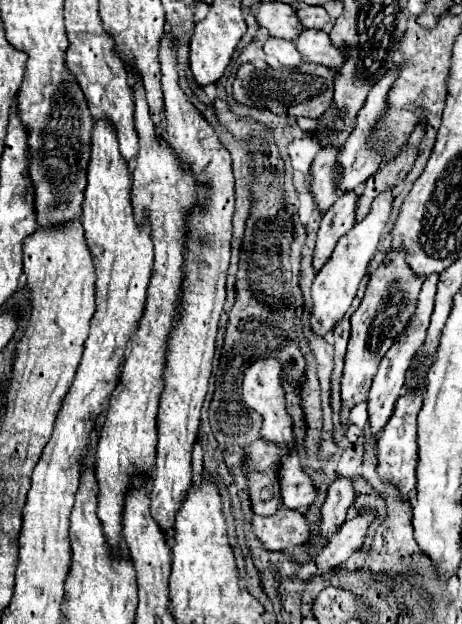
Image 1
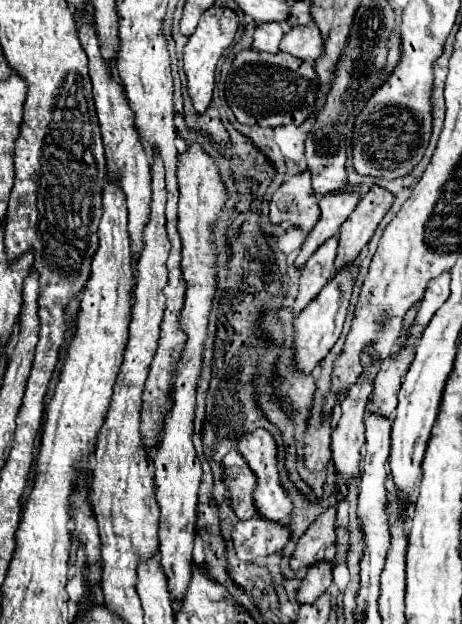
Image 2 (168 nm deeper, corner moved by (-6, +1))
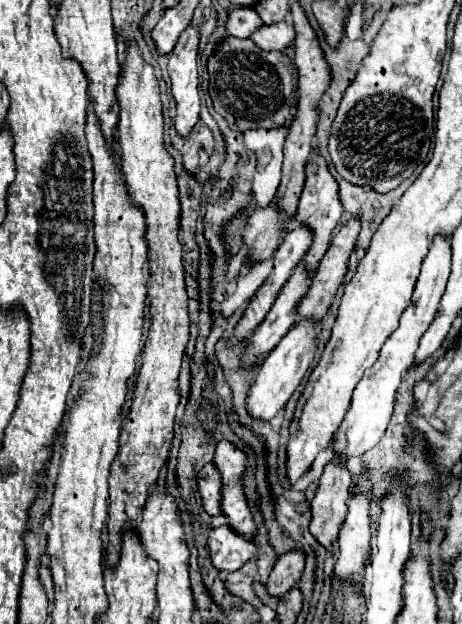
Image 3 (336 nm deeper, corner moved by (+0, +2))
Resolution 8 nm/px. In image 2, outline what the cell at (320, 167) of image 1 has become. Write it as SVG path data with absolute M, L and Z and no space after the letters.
M302 171L284 181L270 201L270 219L280 225L298 225L310 231L318 223L318 201L310 187L310 171Z

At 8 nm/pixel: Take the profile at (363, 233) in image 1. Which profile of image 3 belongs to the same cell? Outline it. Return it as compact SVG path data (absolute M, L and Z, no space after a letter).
M304 318L298 322L298 326L292 326L290 332L282 338L282 342L268 354L268 358L264 358L264 362L258 370L258 376L256 376L254 384L250 386L248 398L246 398L246 412L252 418L270 422L276 416L276 412L280 408L284 408L284 404L288 402L292 392L298 388L300 380L304 378L304 374L308 372L308 368L314 360L318 334L320 334L320 324L316 324L310 318Z

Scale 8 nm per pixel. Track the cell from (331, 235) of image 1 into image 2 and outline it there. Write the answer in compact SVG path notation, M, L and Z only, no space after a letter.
M338 237L328 239L318 247L318 251L306 261L302 277L300 277L300 291L294 303L294 315L298 315L326 285L330 275L334 275L334 259L338 249Z

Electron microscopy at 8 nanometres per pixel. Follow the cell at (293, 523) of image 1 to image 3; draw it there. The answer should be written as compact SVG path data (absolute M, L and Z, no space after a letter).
M218 526L208 536L208 552L212 566L220 572L234 572L246 564L258 550L254 542L236 534L230 526Z

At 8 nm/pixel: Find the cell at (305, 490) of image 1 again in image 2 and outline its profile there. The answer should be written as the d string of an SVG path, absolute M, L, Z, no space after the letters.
M256 429L250 435L244 435L240 439L238 451L242 453L242 457L248 461L250 469L258 477L258 487L254 491L256 509L262 513L264 519L278 521L278 523L290 523L290 515L292 515L294 503L292 503L288 491L282 487L282 481L280 481L280 471L278 471L278 445L276 445L276 439L266 429Z

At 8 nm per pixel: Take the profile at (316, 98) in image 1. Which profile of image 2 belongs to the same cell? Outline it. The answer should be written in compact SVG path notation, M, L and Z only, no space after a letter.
M240 51L234 57L232 71L226 79L226 101L236 119L244 125L278 127L278 125L302 125L314 109L318 95L318 75L314 65L292 55Z

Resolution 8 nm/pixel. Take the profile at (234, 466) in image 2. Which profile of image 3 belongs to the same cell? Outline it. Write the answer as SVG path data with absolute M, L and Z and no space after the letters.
M204 464L204 468L196 474L196 484L198 484L198 494L202 498L204 512L210 516L222 514L222 510L220 510L222 478L220 478L220 472L216 470L216 466Z

